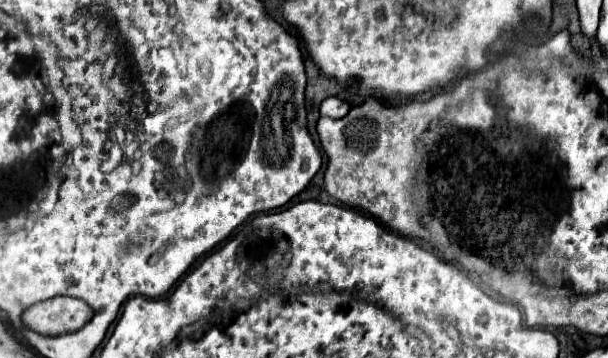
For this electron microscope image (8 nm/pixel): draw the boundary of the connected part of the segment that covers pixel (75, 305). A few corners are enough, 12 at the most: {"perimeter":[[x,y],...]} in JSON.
{"perimeter":[[58,295],[30,305],[22,323],[38,335],[76,333],[94,311]]}

